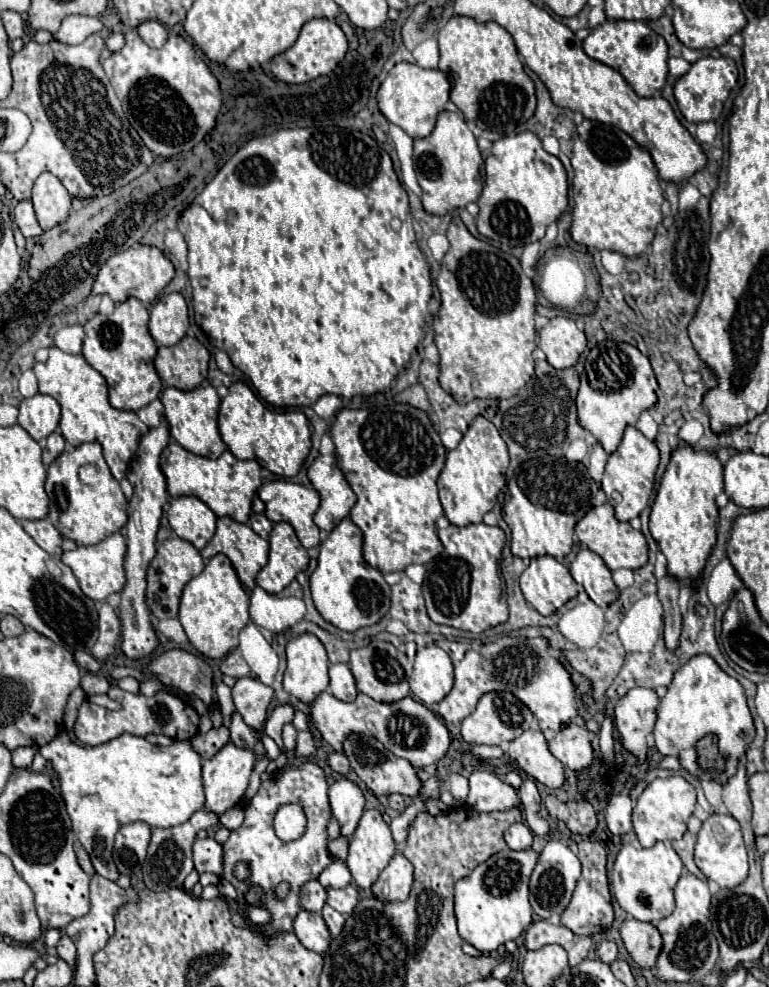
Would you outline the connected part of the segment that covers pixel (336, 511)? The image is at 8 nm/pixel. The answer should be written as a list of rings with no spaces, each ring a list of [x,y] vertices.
[[[319,455],[309,467],[309,481],[321,497],[321,505],[313,521],[321,531],[331,533],[333,527],[349,515],[351,507],[355,505],[355,493],[337,467],[335,455]]]

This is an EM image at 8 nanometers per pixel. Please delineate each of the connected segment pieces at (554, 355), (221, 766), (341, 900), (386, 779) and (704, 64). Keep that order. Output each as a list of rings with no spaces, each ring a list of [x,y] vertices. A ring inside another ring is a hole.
[[[553,317],[539,331],[539,347],[555,369],[573,367],[585,345],[585,333],[569,317]]]
[[[227,743],[213,759],[203,761],[203,787],[205,787],[205,797],[207,797],[203,811],[223,815],[225,811],[233,809],[247,791],[253,765],[255,765],[255,753],[247,749],[239,749],[233,743]]]
[[[353,883],[341,889],[333,889],[333,887],[325,887],[325,889],[327,889],[327,905],[331,905],[343,915],[349,915],[355,909],[359,901],[359,889]]]
[[[351,735],[345,741],[345,755],[351,761],[353,771],[359,775],[359,779],[375,793],[375,795],[391,795],[391,793],[401,793],[407,797],[419,797],[423,789],[423,781],[417,775],[417,769],[405,761],[395,757],[391,751],[383,747],[383,743],[375,741],[373,737],[363,737],[363,735]]]
[[[701,57],[691,65],[691,69],[677,79],[675,83],[675,101],[679,111],[689,123],[699,121],[713,121],[719,117],[723,103],[729,97],[729,91],[737,83],[737,67],[735,61],[729,57]]]

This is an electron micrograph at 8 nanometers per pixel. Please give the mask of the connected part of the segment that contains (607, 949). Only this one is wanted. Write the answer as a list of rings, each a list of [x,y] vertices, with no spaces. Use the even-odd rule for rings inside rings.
[[[603,939],[603,941],[599,941],[599,945],[597,945],[597,955],[599,955],[599,959],[601,959],[603,963],[611,965],[611,963],[617,959],[617,945],[615,945],[613,941]]]

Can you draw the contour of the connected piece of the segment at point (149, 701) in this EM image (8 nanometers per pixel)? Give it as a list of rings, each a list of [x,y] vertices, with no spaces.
[[[111,687],[107,695],[121,705],[119,711],[109,711],[105,707],[91,703],[91,701],[83,701],[83,705],[79,707],[79,715],[77,715],[73,731],[75,731],[75,737],[85,745],[101,745],[109,739],[123,735],[123,733],[133,733],[139,737],[165,733],[167,737],[171,737],[175,741],[189,741],[197,735],[199,715],[189,703],[181,701],[177,695],[171,695],[167,691],[159,691],[153,697],[147,697],[147,695],[127,693],[119,687]]]

